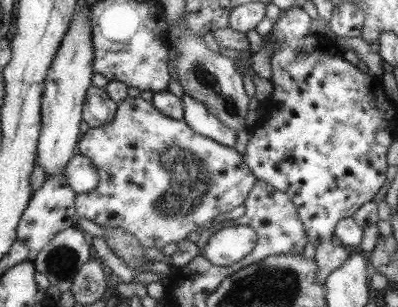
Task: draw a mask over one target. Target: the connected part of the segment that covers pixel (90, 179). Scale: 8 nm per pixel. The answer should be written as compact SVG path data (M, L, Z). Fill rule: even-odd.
M78 151L71 157L64 168L63 175L68 187L80 195L93 190L98 184L98 173L92 162Z

